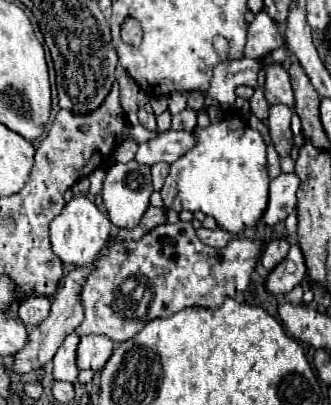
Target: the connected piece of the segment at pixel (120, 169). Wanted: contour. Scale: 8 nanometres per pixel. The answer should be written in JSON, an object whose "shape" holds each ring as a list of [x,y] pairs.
{"shape":[[[128,161],[128,163],[114,163],[108,169],[108,173],[104,177],[102,199],[104,199],[104,207],[108,211],[108,217],[116,227],[134,229],[150,205],[150,195],[152,195],[152,179],[150,179],[148,165]]]}

